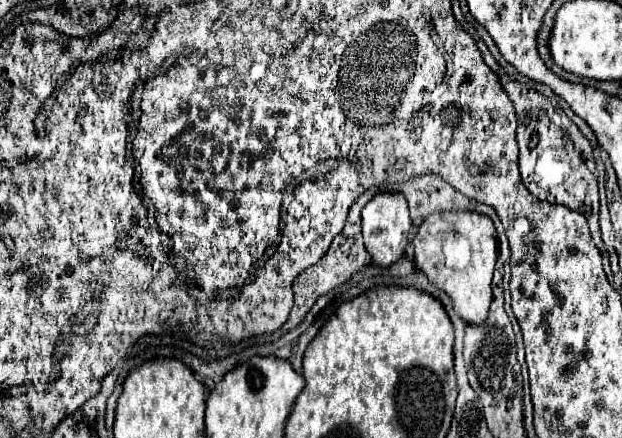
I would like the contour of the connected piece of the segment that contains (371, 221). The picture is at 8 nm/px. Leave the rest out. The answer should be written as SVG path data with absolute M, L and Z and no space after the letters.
M378 193L368 205L362 209L362 233L364 233L364 245L370 253L372 261L380 267L390 267L396 263L408 245L410 237L410 217L408 217L408 203L402 193Z

